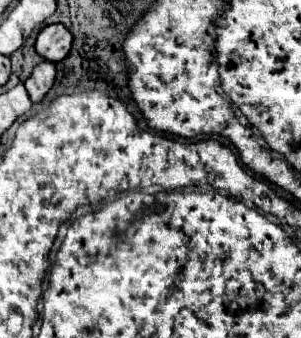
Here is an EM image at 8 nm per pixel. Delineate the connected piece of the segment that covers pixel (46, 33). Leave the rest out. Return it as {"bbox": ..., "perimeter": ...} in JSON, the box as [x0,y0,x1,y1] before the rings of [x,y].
{"bbox":[36,24,72,62],"perimeter":[[[62,24],[46,26],[36,38],[36,52],[50,62],[60,62],[68,56],[72,46],[72,34]]]}

